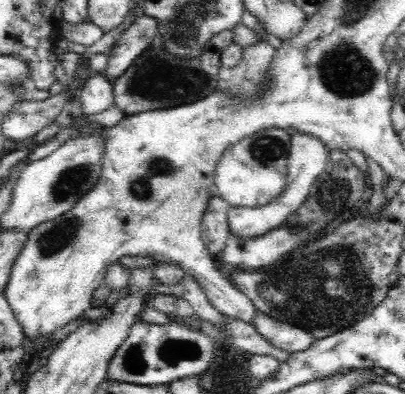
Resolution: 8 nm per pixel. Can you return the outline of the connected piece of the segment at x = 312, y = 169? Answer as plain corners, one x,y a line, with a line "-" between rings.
297,131
290,134
290,146
287,158
287,182
283,193
264,206
256,208
230,207
226,216
228,234
242,239
251,239
262,236
271,230
289,223
289,215
298,210
304,204
306,198
309,198
312,184
317,180
319,174
324,172
328,151
325,144
315,136
298,133

